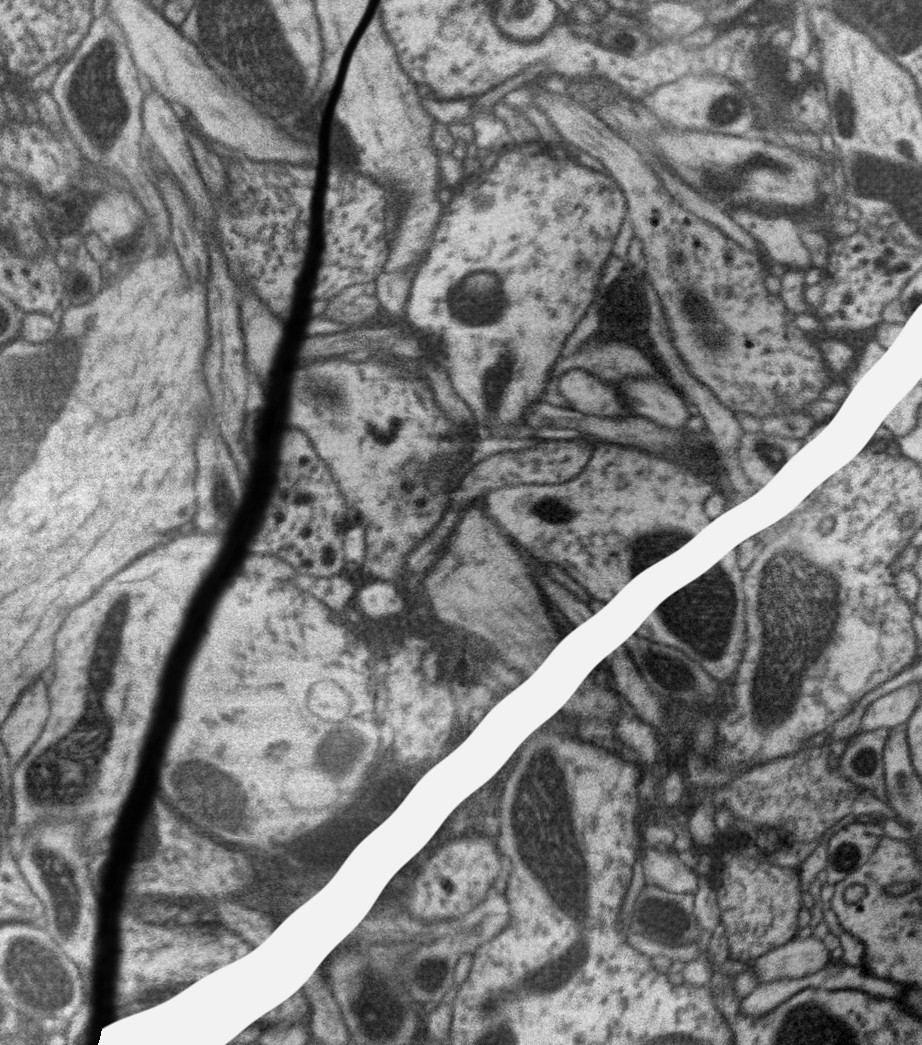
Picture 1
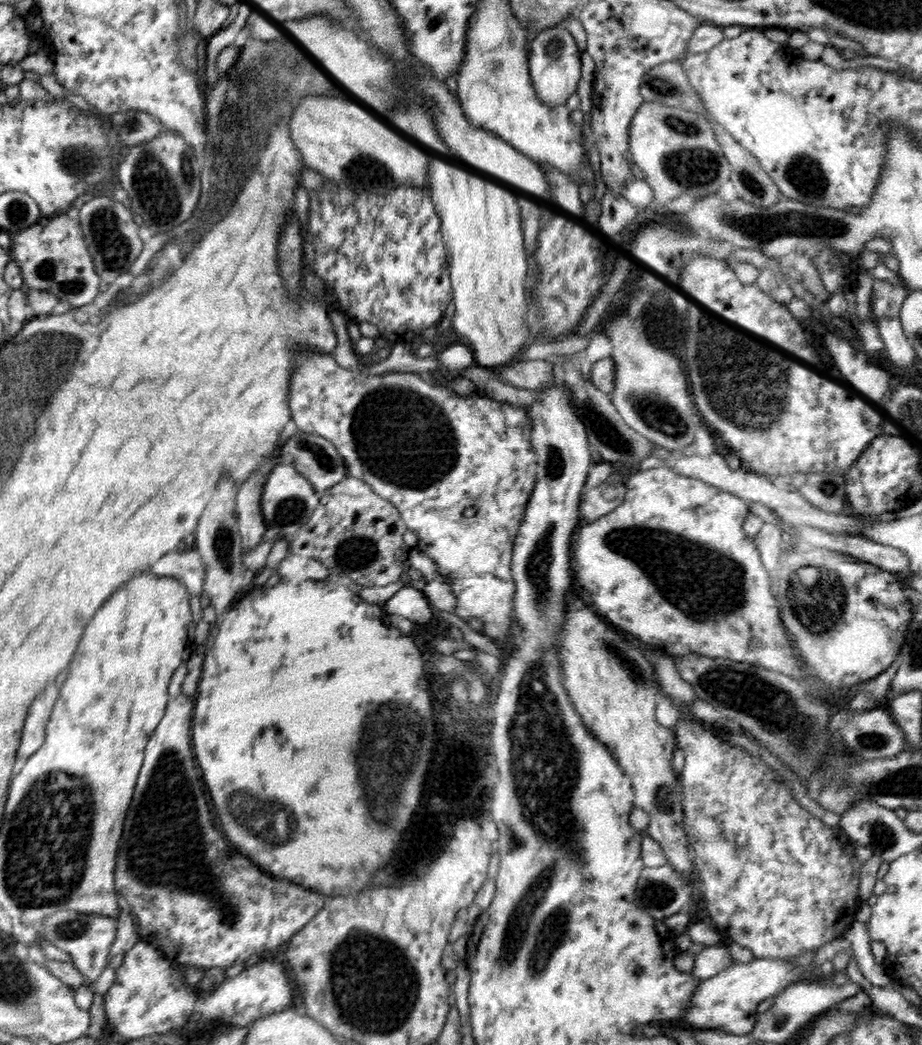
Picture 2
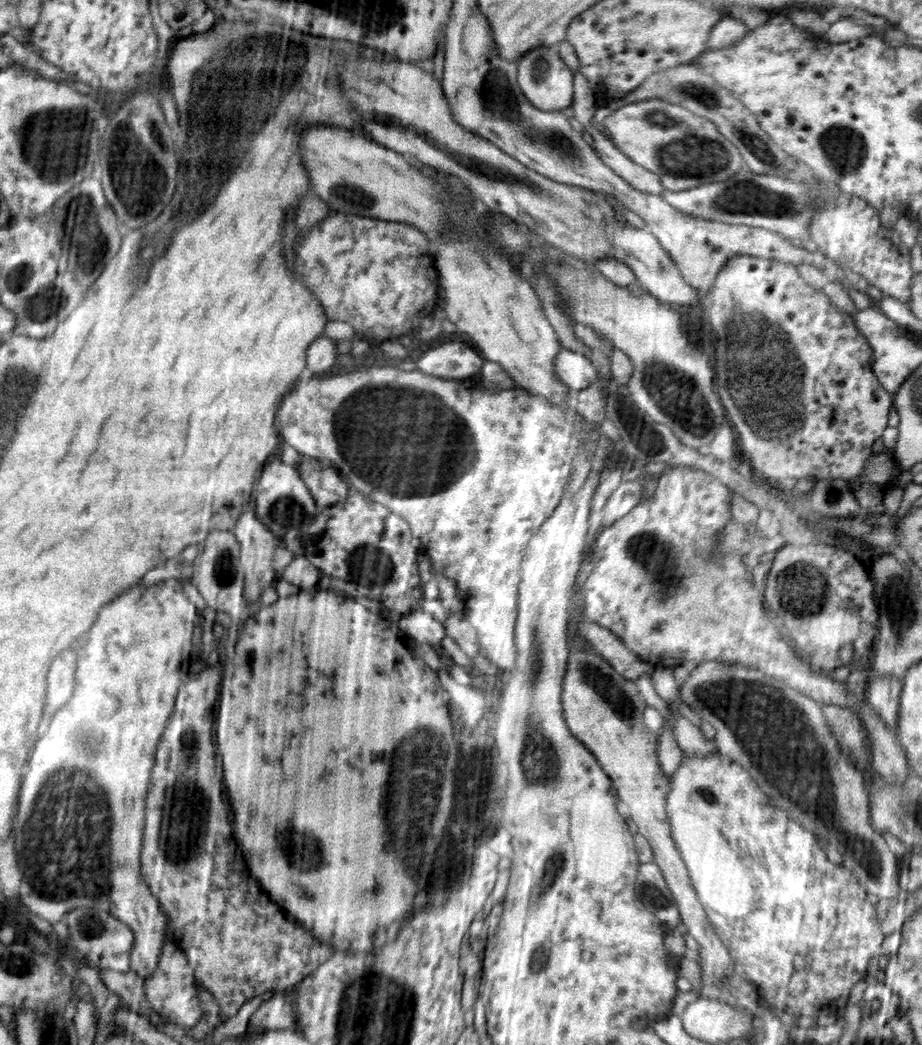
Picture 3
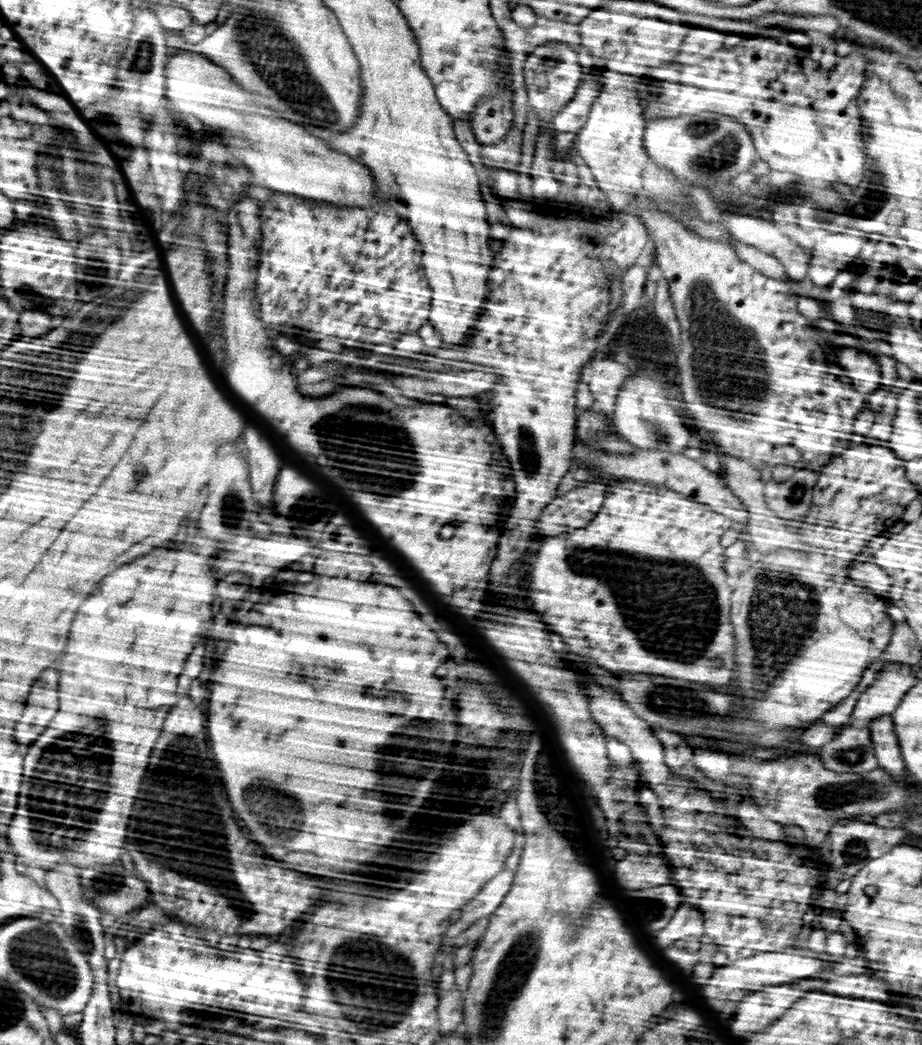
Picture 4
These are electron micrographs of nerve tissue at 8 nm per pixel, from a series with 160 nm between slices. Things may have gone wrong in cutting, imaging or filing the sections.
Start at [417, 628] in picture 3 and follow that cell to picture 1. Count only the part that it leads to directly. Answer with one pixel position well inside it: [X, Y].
[376, 598]

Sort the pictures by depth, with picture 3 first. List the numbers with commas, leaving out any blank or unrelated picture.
3, 2, 4, 1

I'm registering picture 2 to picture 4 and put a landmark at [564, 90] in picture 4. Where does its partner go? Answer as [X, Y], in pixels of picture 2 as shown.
[562, 73]

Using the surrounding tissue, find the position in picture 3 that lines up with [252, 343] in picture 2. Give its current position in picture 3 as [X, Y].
[218, 356]

